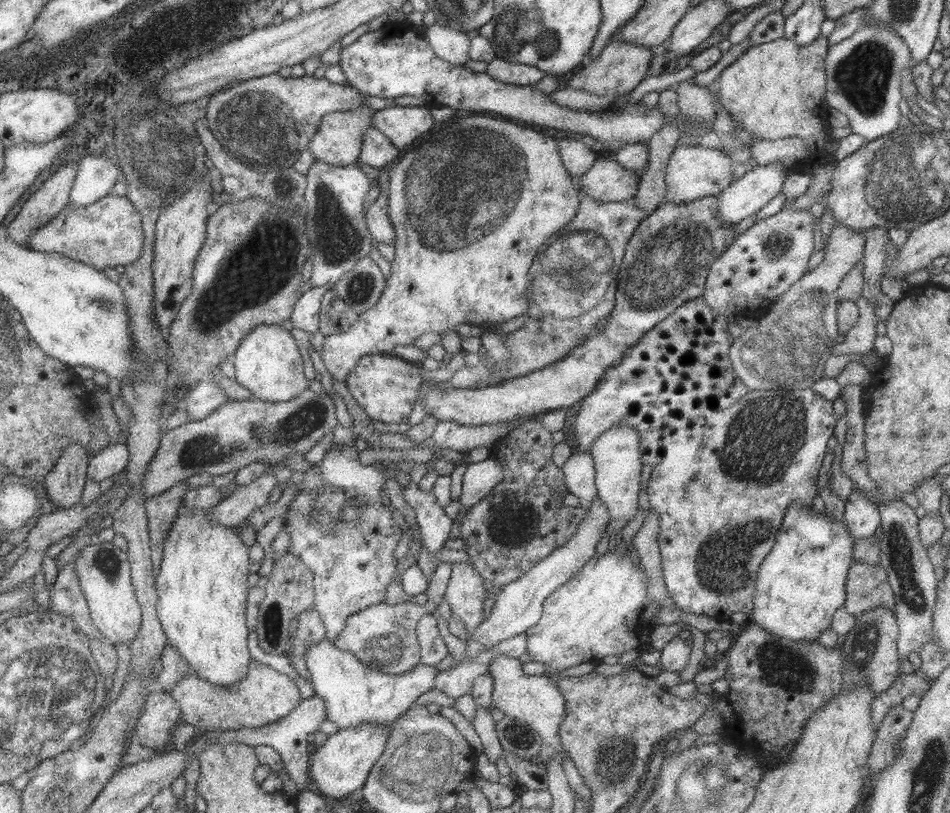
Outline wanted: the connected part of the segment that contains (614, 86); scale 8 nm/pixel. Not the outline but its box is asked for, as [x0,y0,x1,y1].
[566,40,652,96]

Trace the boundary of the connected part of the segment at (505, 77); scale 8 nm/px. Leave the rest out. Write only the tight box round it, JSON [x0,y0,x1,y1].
[485,57,544,87]

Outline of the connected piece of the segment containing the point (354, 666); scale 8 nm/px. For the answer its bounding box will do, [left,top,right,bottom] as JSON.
[304,639,438,729]

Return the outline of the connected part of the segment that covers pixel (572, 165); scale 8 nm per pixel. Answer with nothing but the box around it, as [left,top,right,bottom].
[558,140,597,184]

